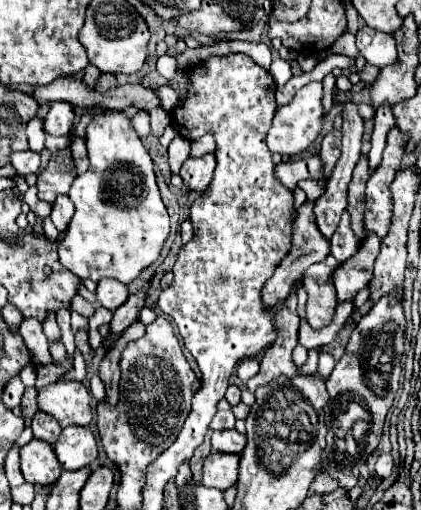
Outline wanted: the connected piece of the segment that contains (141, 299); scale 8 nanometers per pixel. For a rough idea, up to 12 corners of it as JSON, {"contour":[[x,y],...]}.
{"contour":[[145,291],[129,295],[111,321],[111,335],[123,333],[133,321],[137,321]]}

